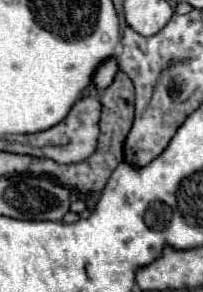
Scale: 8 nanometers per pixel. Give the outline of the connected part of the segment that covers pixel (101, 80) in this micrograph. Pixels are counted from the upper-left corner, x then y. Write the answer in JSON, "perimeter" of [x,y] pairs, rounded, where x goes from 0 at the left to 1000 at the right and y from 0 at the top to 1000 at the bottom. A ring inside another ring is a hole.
{"perimeter":[[[537,199],[537,212],[498,212],[498,226],[478,226],[478,253],[458,253],[458,295],[488,308],[537,301],[557,281],[557,253],[576,247],[586,247],[586,226],[567,199]]]}

